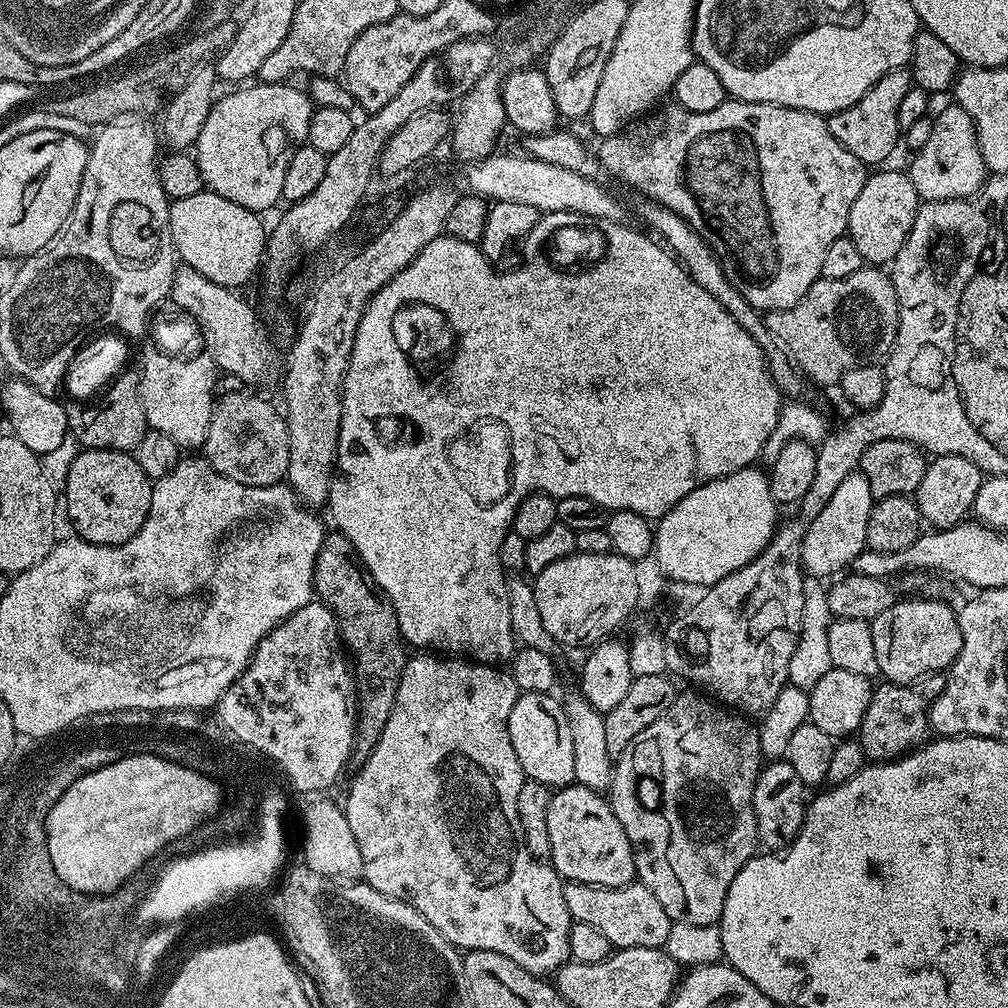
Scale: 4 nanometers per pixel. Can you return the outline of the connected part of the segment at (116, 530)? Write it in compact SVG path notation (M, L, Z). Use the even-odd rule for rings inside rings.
M85 448L74 458L70 474L62 486L62 496L68 499L68 516L76 527L75 535L95 544L121 544L146 522L150 510L153 481L143 473L132 452Z

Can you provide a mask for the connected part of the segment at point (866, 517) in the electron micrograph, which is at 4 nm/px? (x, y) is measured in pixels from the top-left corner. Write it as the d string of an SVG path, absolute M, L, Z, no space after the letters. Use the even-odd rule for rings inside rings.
M859 470L842 478L842 482L838 482L838 490L834 490L830 502L822 506L822 514L818 514L818 518L809 522L804 535L800 562L807 575L832 578L843 573L849 566L855 565L858 554L865 551L868 543L866 522L870 522L870 510L873 503L870 482L866 482L866 478Z

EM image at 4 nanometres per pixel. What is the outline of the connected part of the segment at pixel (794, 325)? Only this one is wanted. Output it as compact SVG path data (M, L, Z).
M865 266L847 278L816 280L793 308L765 312L763 317L772 343L788 355L797 372L811 383L836 386L850 370L871 365L892 351L900 303L889 273Z

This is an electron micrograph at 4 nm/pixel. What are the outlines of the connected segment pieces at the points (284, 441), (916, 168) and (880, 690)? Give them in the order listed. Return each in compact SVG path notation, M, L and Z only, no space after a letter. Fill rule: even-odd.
M240 390L244 392L228 392L215 401L210 430L204 439L202 455L218 474L230 478L234 482L242 482L242 486L274 486L281 483L288 475L290 466L290 438L288 437L288 422L282 415L281 409L255 396L255 391Z
M955 102L949 104L949 108L942 109L937 116L934 116L930 138L926 138L923 148L913 155L916 157L913 158L912 165L907 165L906 168L908 177L914 182L914 190L918 190L920 199L924 202L929 200L966 200L970 196L975 196L984 187L986 169L974 122L970 118L970 114L966 114L966 110L962 110L959 104Z
M880 682L875 685L870 706L866 706L866 718L862 718L862 726L858 733L860 745L869 761L898 760L909 752L916 751L929 739L928 709L939 696L941 685L928 683L932 682L924 682L919 686L891 682Z

